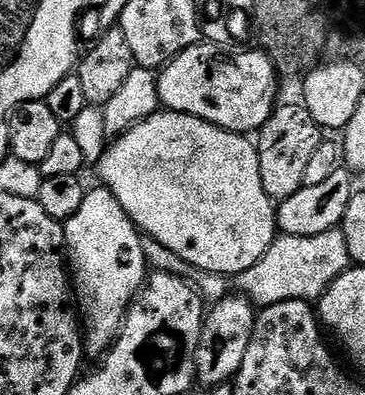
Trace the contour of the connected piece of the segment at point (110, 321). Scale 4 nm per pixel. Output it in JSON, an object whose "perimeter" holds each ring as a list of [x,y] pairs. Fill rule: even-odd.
{"perimeter":[[[89,189],[82,208],[64,223],[64,248],[72,280],[74,301],[82,319],[84,349],[87,357],[99,360],[116,343],[137,294],[140,293],[150,267],[142,252],[141,231],[107,190]]]}

